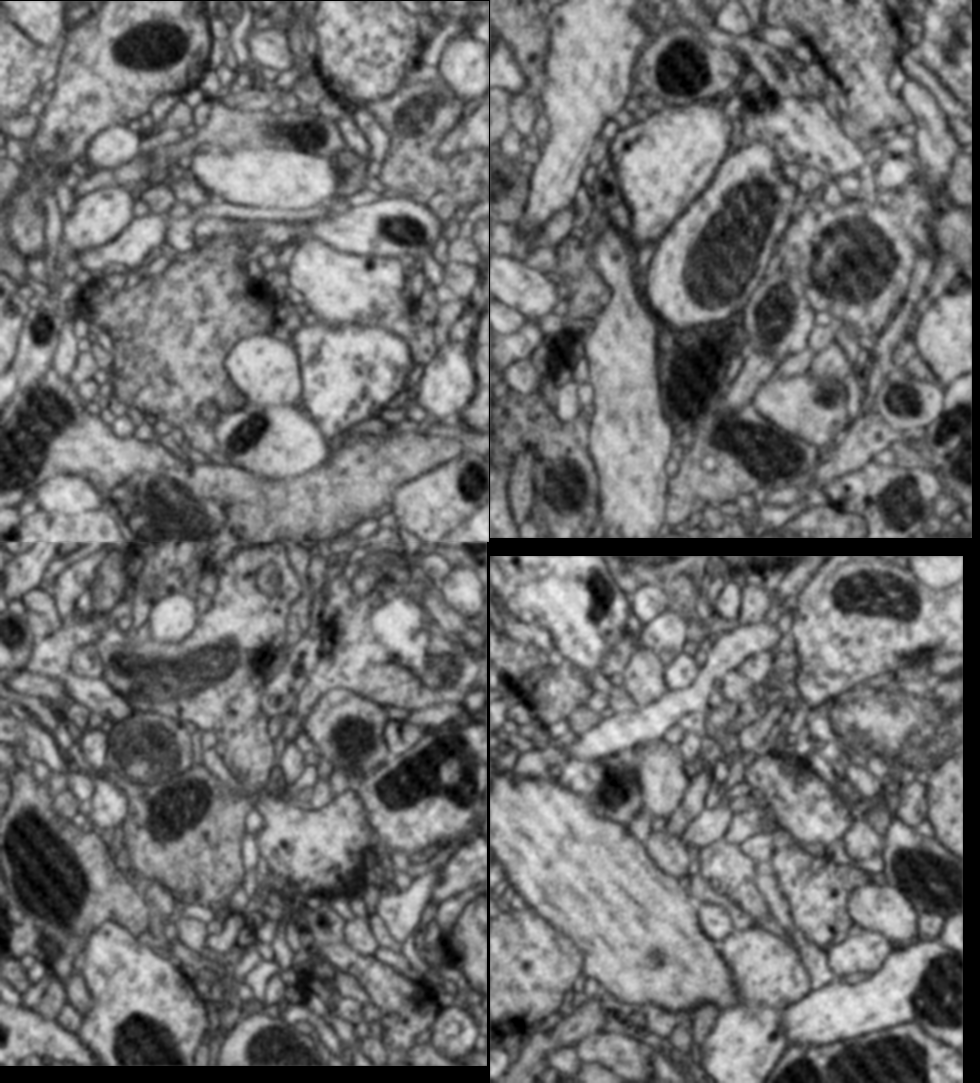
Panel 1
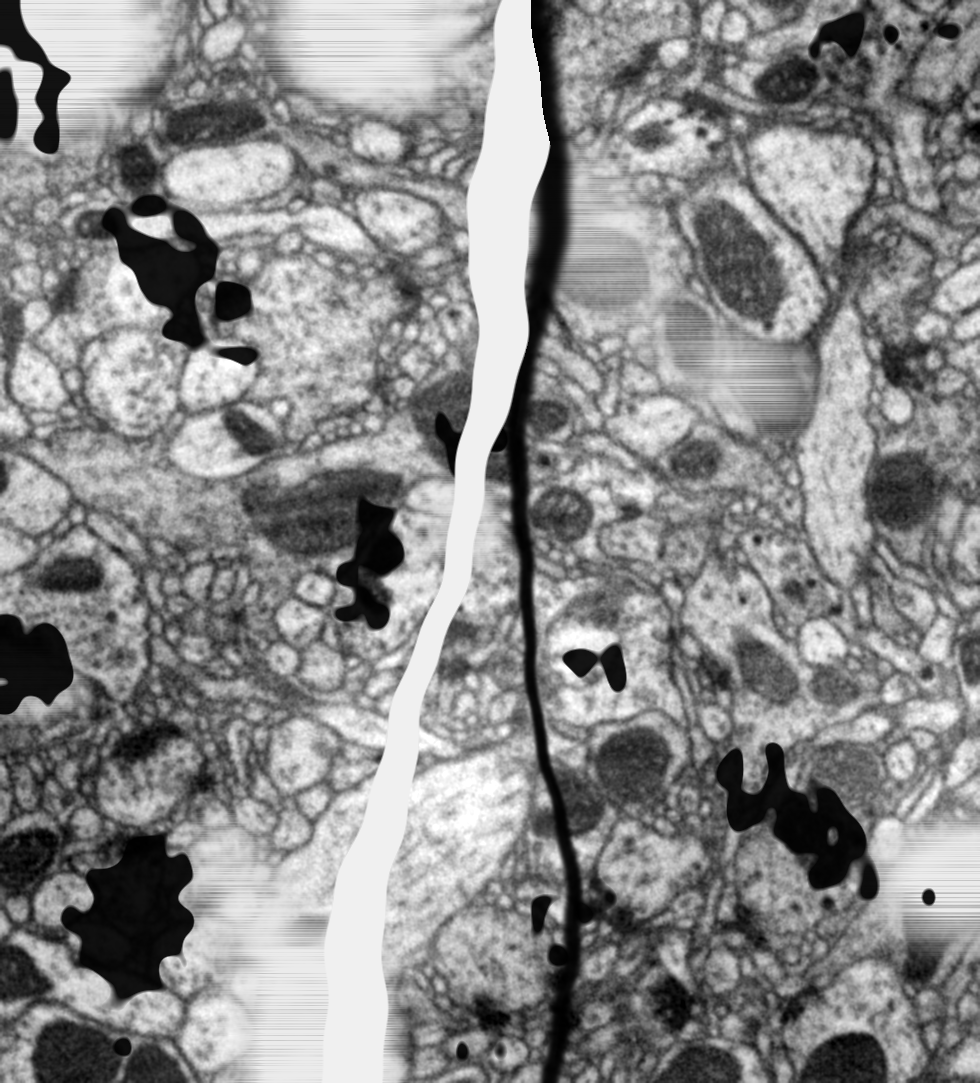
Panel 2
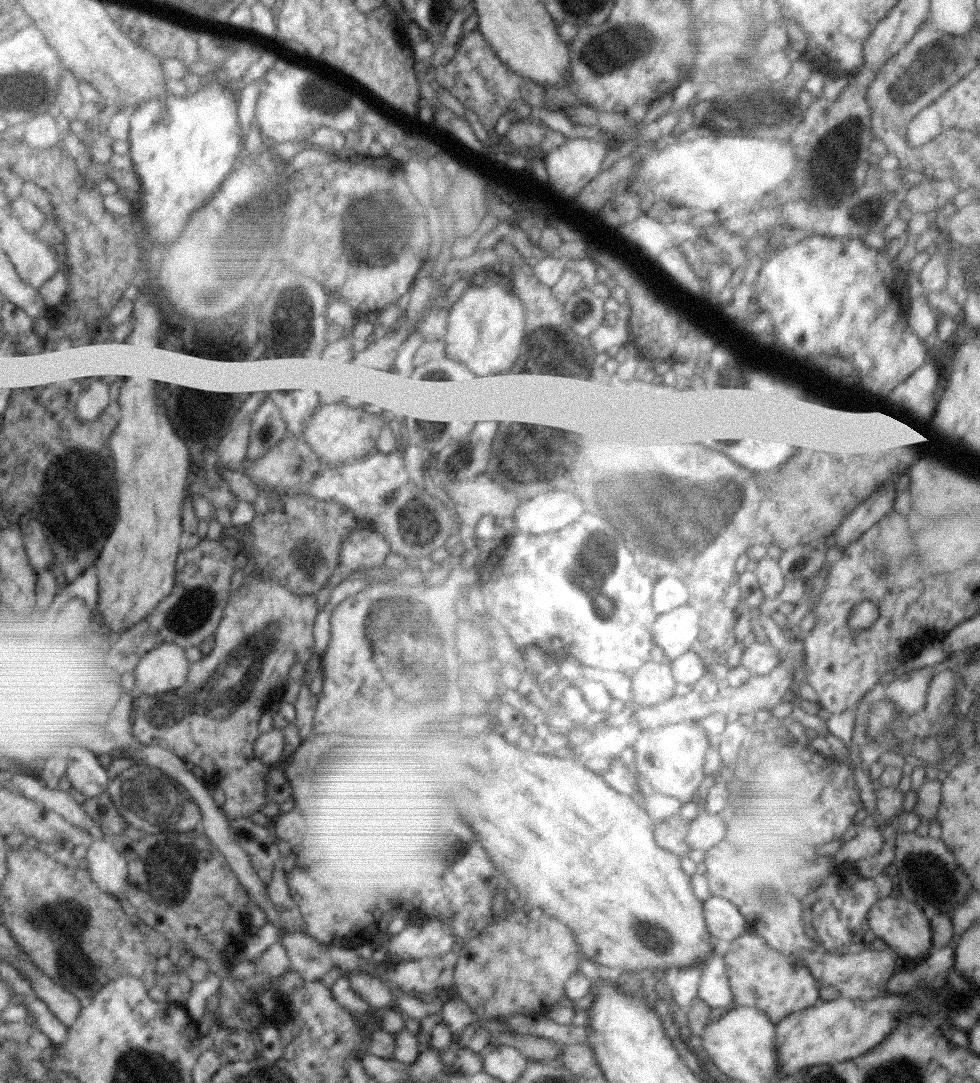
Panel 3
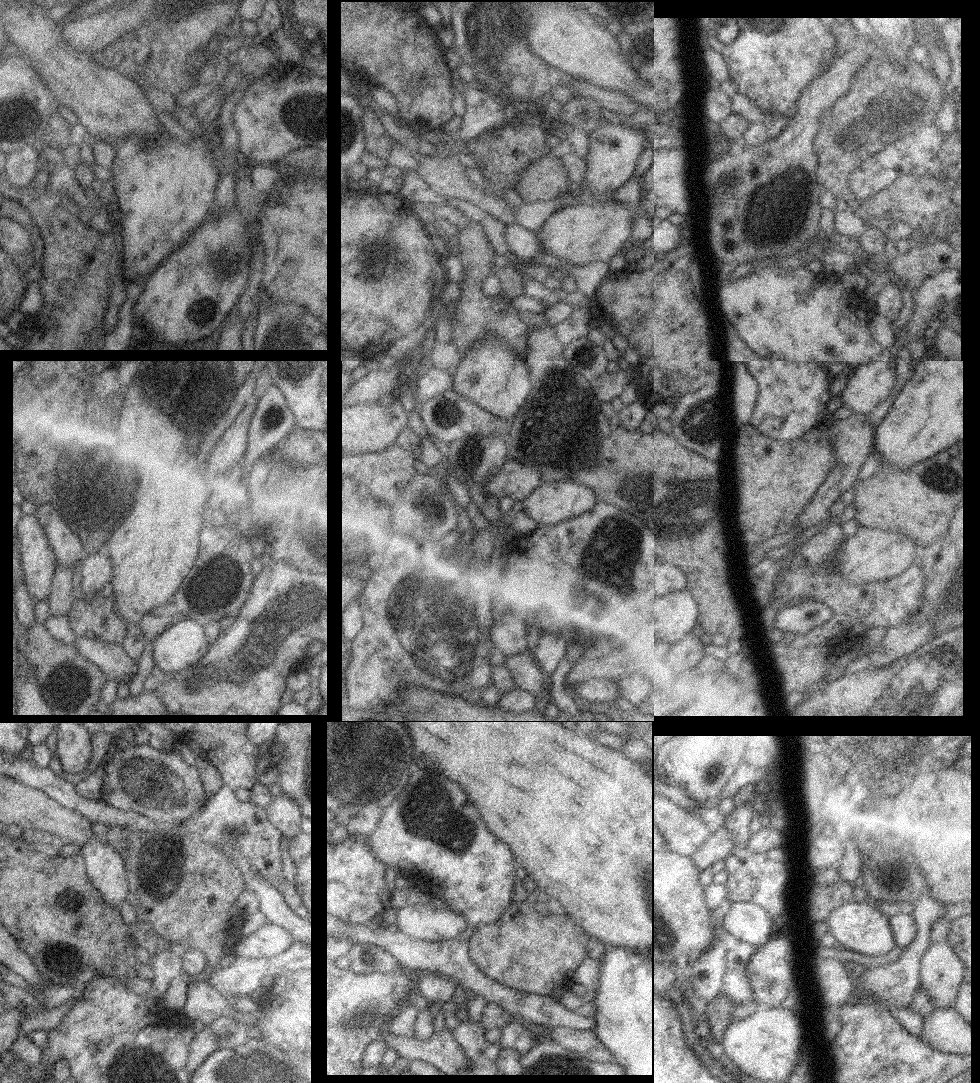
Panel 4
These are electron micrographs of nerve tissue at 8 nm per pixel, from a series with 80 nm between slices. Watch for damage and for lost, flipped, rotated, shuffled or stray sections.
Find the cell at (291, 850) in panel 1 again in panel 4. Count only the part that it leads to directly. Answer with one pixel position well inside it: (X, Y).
(351, 880)

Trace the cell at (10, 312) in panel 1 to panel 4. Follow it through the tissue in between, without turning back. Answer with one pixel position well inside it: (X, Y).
(492, 373)

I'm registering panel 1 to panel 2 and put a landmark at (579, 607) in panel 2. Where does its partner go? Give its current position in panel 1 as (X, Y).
(405, 585)

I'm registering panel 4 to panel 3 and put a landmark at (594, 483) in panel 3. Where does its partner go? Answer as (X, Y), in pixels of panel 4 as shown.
(611, 474)

